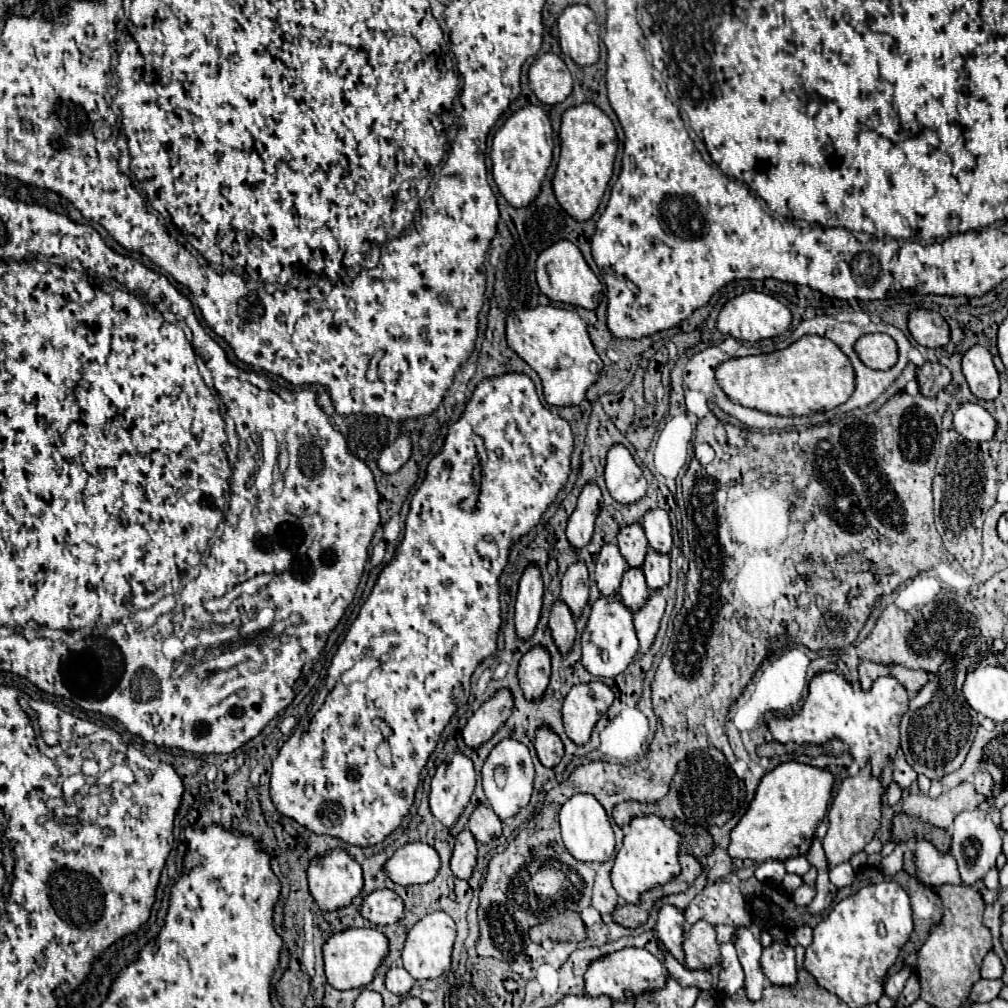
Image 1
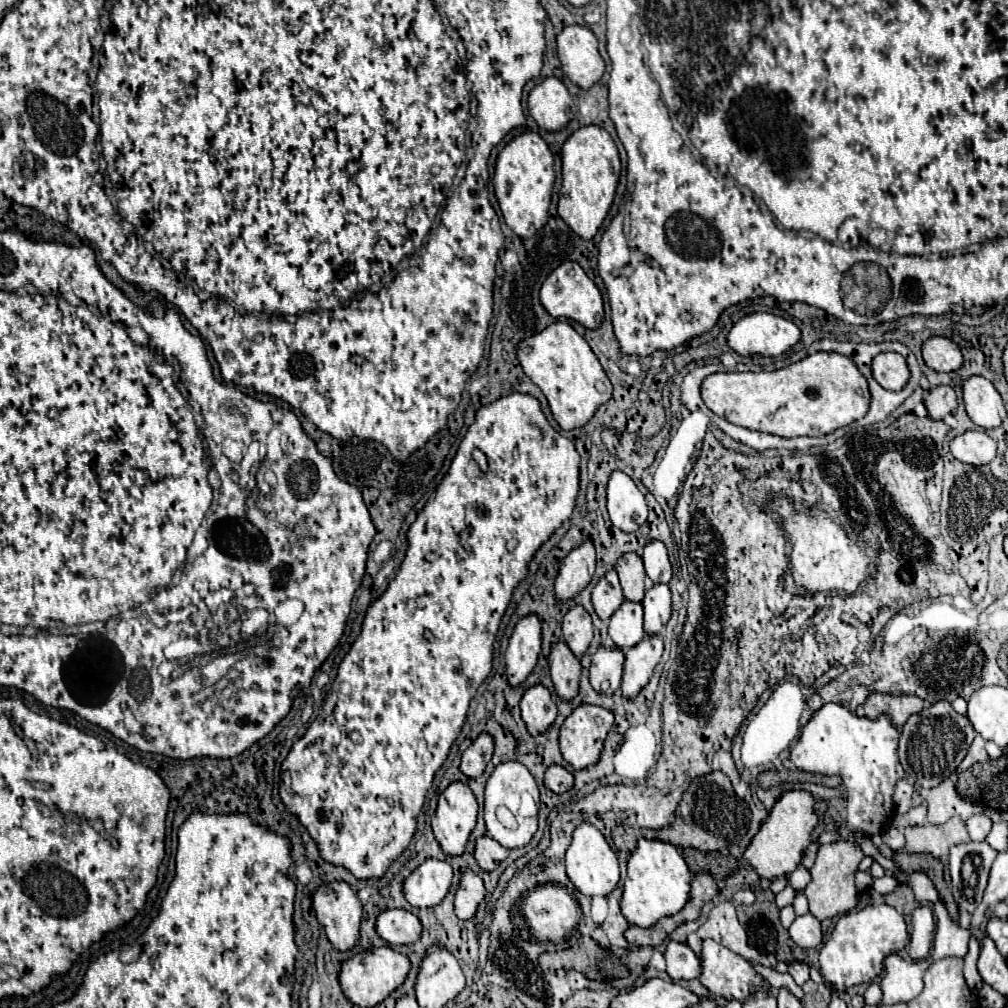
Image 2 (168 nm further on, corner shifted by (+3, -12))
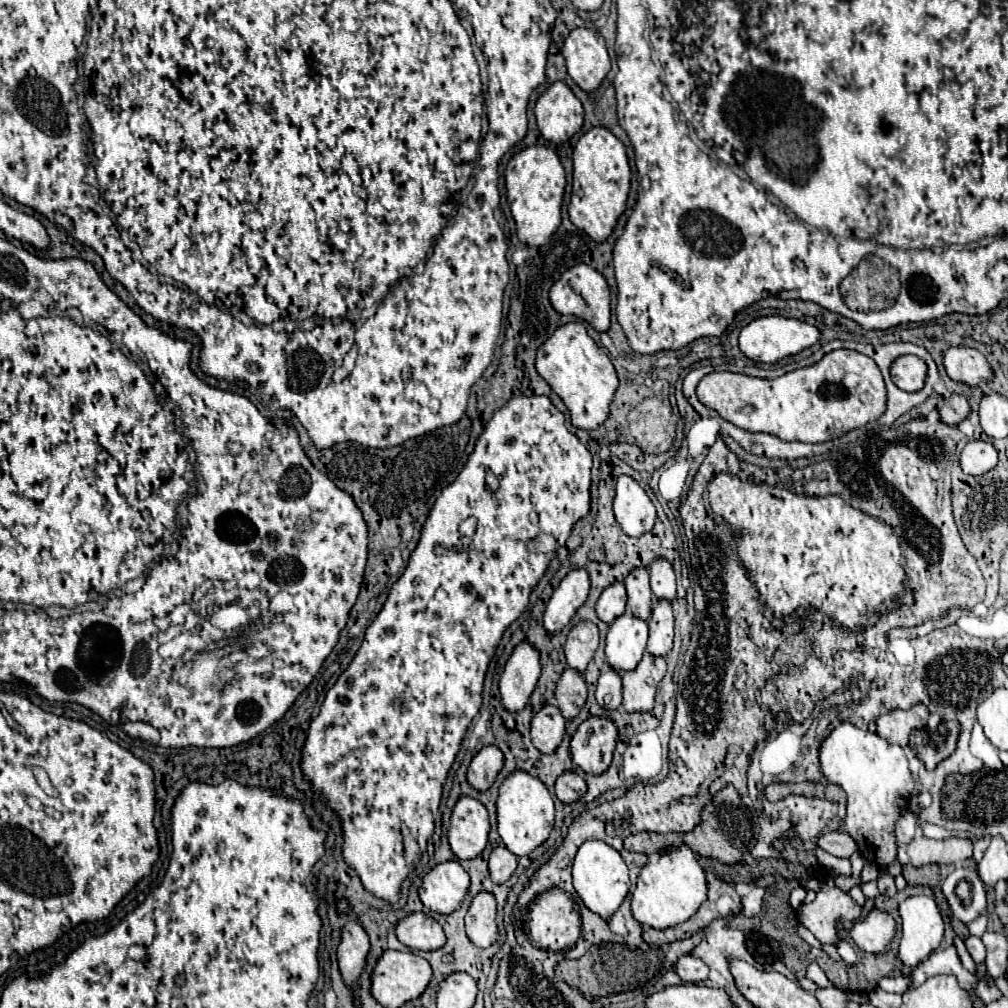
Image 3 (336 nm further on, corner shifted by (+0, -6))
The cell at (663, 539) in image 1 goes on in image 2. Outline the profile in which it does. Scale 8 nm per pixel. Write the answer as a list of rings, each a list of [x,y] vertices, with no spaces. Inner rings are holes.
[[[650,539],[644,545],[642,551],[646,575],[652,579],[652,583],[668,583],[672,577],[670,561],[668,561],[668,551],[666,545],[660,539]]]

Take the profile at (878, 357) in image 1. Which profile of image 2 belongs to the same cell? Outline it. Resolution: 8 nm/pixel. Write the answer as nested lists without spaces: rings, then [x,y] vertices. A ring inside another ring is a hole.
[[[890,351],[878,353],[878,357],[874,357],[870,367],[872,367],[872,377],[884,389],[890,389],[890,391],[900,391],[910,377],[906,359],[898,353],[890,353]]]

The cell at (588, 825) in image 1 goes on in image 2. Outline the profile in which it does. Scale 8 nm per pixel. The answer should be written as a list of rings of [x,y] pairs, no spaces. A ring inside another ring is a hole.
[[[582,821],[582,825],[574,827],[572,843],[566,851],[566,873],[576,889],[584,895],[608,895],[620,879],[616,853],[610,849],[602,831],[590,825],[590,821]]]

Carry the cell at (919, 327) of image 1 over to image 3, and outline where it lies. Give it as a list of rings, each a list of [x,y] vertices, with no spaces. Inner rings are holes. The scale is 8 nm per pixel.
[[[951,347],[943,355],[947,375],[953,381],[979,387],[993,379],[993,371],[987,363],[987,359],[971,347]]]

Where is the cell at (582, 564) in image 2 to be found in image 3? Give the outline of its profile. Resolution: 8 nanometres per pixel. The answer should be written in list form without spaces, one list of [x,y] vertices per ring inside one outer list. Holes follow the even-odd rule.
[[[585,569],[569,571],[569,575],[555,589],[547,603],[543,627],[549,635],[559,635],[565,625],[573,619],[577,609],[585,603],[589,595],[589,575]]]

